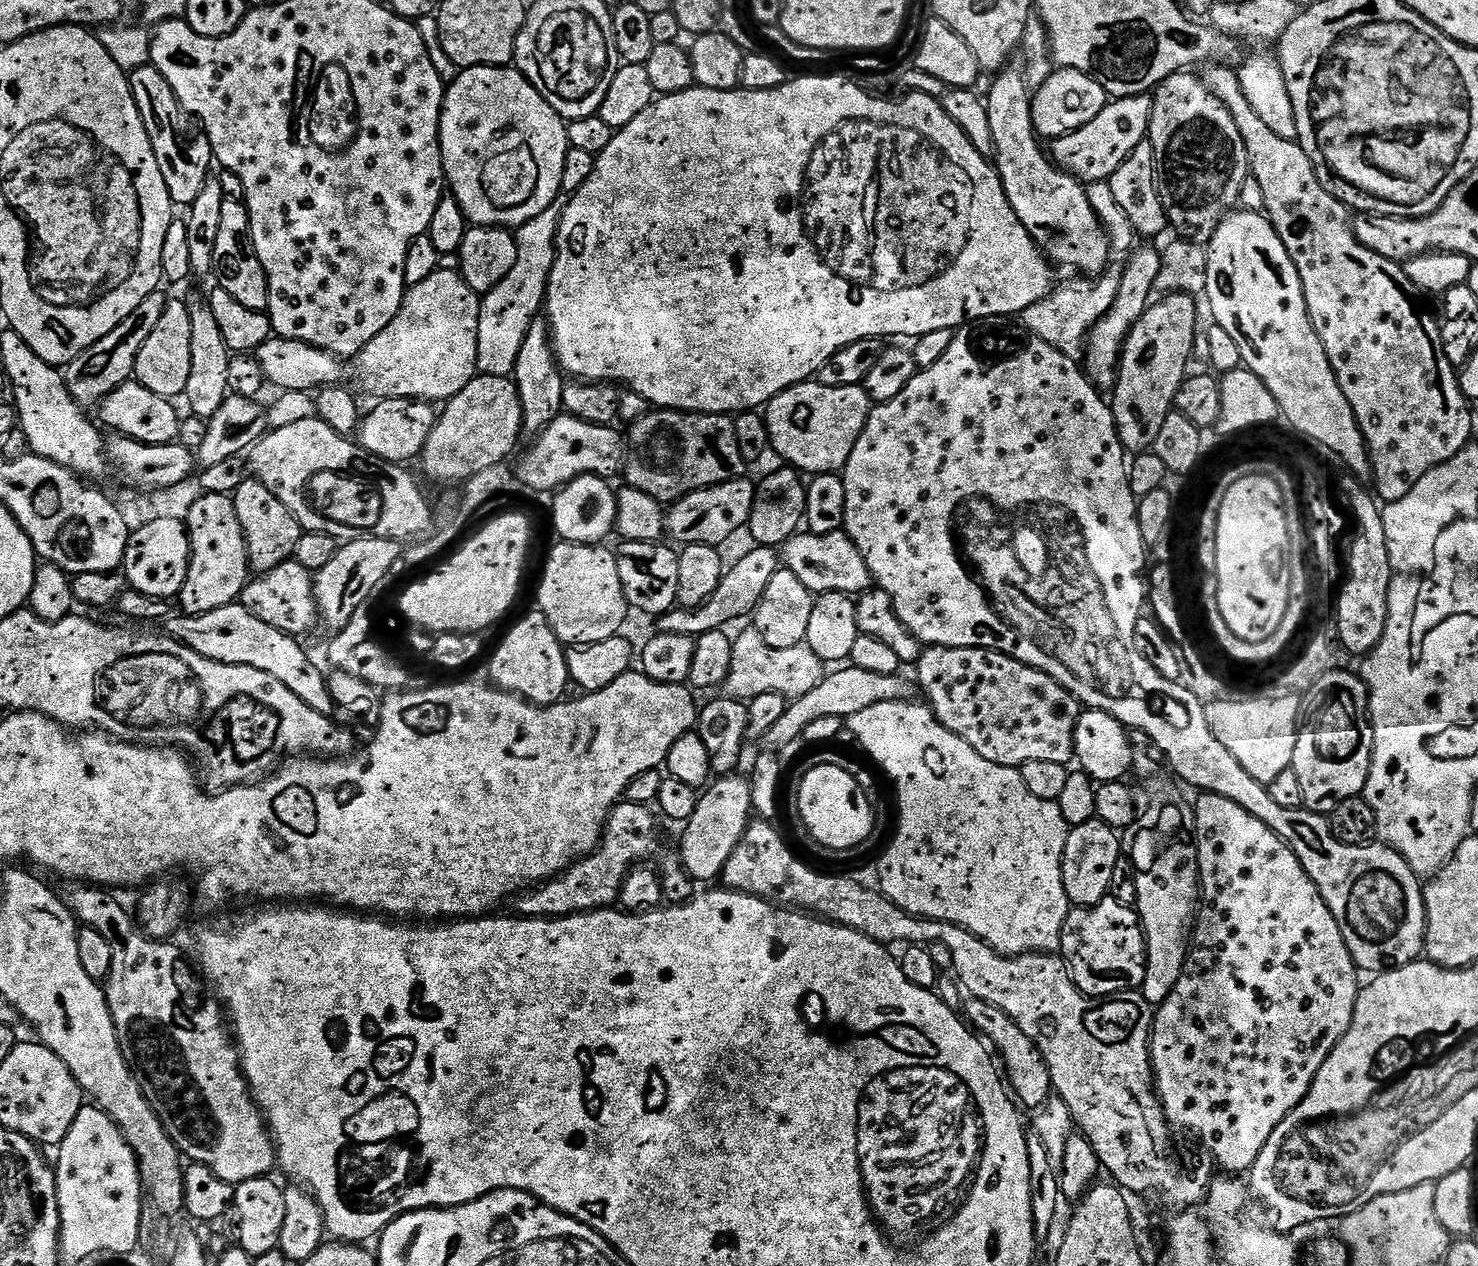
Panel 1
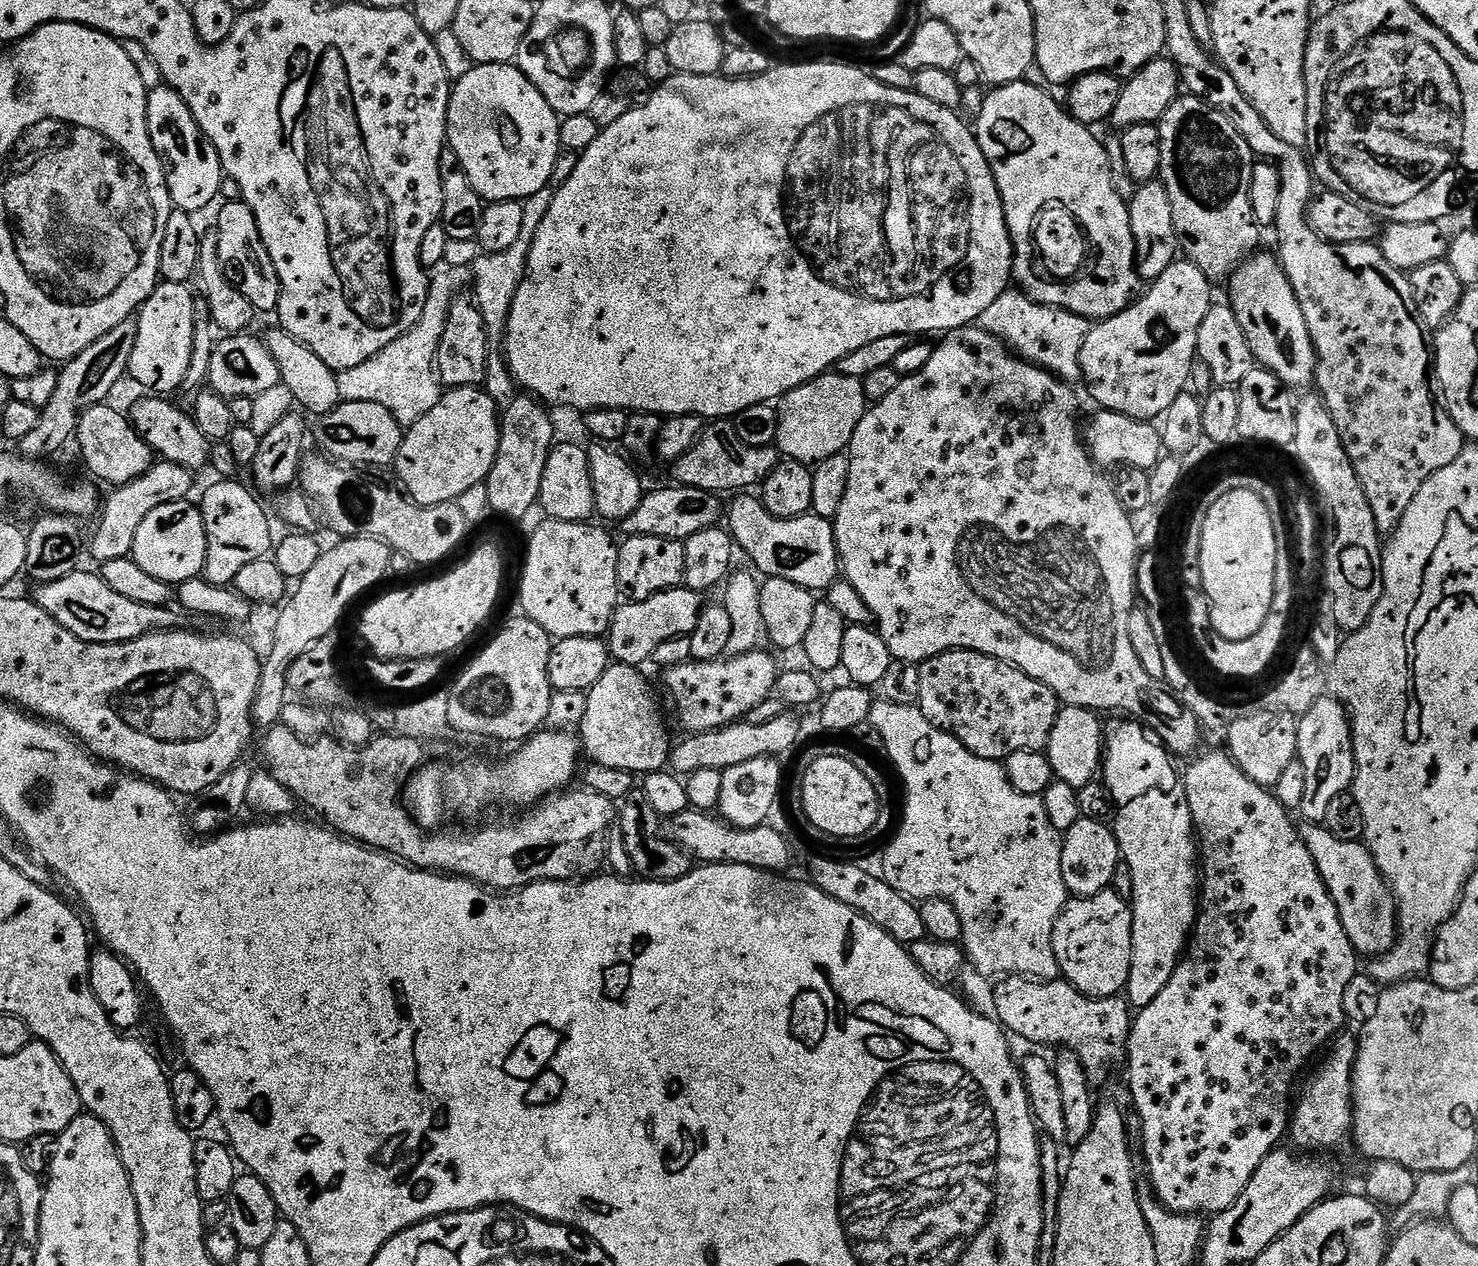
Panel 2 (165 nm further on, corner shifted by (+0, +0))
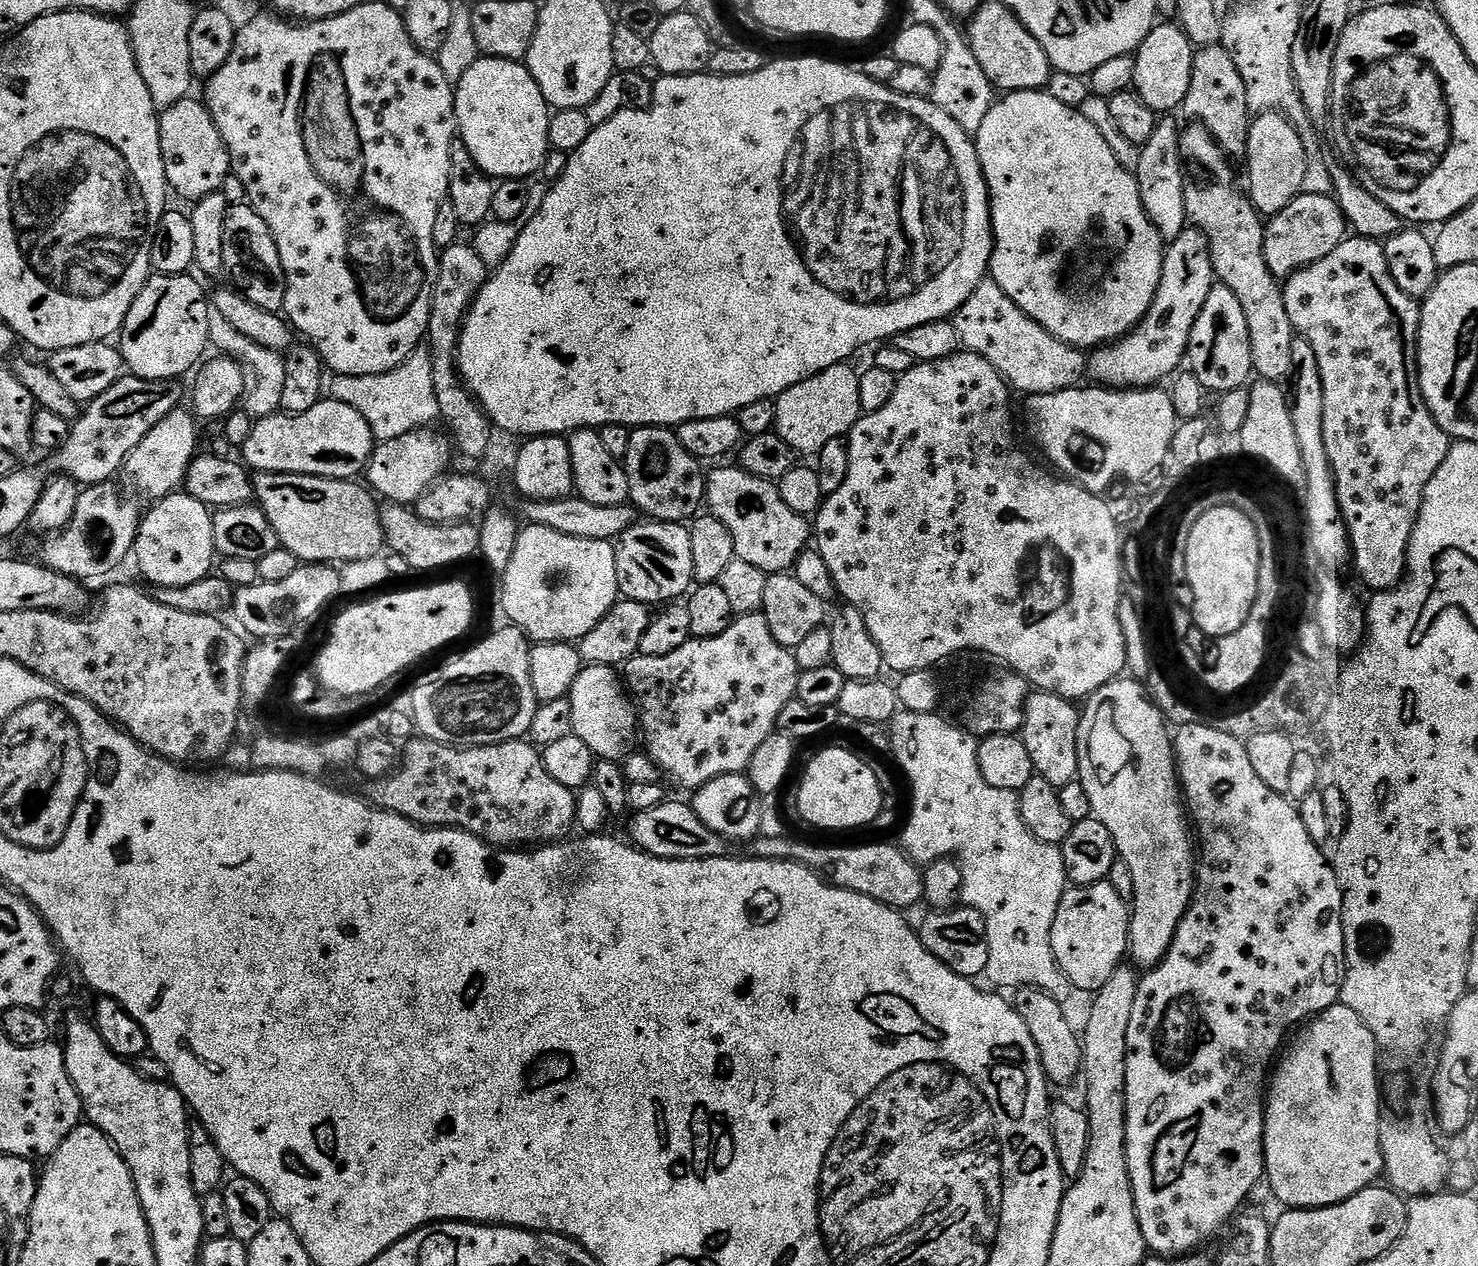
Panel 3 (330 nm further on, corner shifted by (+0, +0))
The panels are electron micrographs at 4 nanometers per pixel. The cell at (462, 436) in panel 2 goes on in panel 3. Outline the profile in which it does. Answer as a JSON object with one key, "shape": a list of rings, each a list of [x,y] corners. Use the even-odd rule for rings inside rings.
{"shape":[[[417,430],[377,443],[366,469],[367,487],[377,497],[385,496],[385,501],[393,504],[415,505],[417,498],[449,471],[448,463],[454,457],[449,437],[432,431],[436,430]]]}

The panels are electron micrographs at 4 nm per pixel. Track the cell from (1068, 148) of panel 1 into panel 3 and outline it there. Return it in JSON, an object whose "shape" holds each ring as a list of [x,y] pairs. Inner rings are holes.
{"shape":[[[1160,22],[1150,30],[1142,46],[1134,53],[1134,82],[1132,88],[1136,95],[1158,114],[1172,114],[1184,103],[1190,90],[1190,74],[1194,70],[1196,53],[1194,45],[1188,41],[1188,35],[1176,22]]]}

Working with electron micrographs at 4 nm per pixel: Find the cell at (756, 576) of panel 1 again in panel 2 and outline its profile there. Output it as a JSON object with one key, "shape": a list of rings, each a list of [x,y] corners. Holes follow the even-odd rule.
{"shape":[[[683,586],[662,590],[645,600],[624,602],[612,615],[612,625],[606,633],[606,643],[611,659],[618,664],[644,666],[651,661],[654,650],[670,638],[691,636],[698,622],[698,614],[704,609],[706,600],[701,593]]]}

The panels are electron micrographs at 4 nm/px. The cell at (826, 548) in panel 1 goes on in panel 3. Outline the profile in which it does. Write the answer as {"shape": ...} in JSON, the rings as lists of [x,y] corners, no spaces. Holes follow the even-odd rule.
{"shape":[[[724,466],[713,467],[716,469],[707,473],[704,486],[706,508],[719,518],[726,530],[730,530],[736,559],[750,562],[750,566],[758,566],[758,570],[769,574],[788,572],[809,547],[809,521],[794,514],[794,510],[782,502],[782,494],[773,481],[758,478],[739,466],[720,467]]]}

